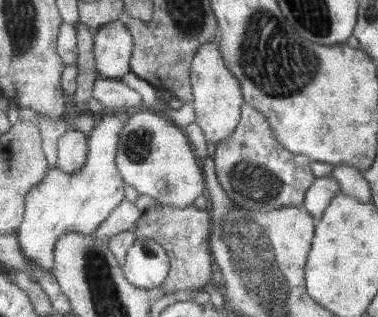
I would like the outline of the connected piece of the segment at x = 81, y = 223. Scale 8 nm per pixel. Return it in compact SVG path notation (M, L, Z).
M113 113L105 114L102 116L98 116L98 121L96 124L96 127L92 131L92 136L89 140L89 158L87 158L87 164L85 164L85 167L81 168L81 170L76 171L75 174L68 174L67 172L64 172L59 167L51 167L51 171L49 171L48 177L41 183L39 186L37 186L35 189L33 189L26 198L26 217L25 222L23 223L23 226L18 231L17 235L19 236L19 240L22 242L22 247L24 250L24 253L32 260L35 261L36 264L39 264L39 266L43 266L45 268L49 268L51 272L55 269L56 264L56 256L55 256L55 249L58 245L59 239L61 239L61 236L71 233L71 232L79 232L82 234L91 235L94 234L96 231L99 231L99 227L111 217L111 213L125 201L125 183L126 178L123 178L122 171L119 169L118 164L118 155L119 155L119 145L121 145L121 133L125 131L125 127L127 127L127 121L131 119L131 116L127 117L127 119L123 119L123 117L119 117L119 115L113 115Z

